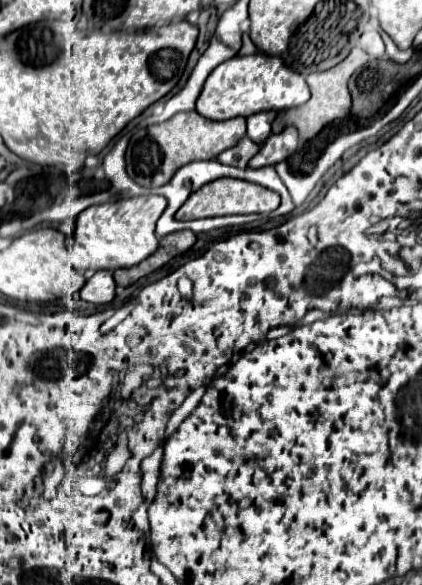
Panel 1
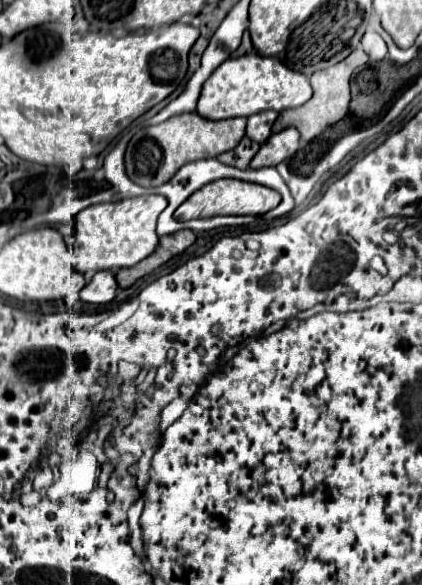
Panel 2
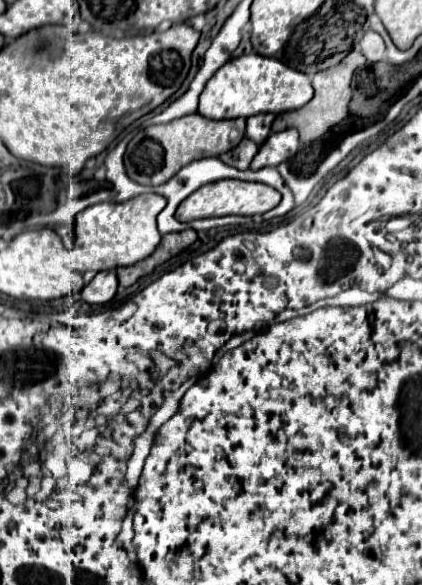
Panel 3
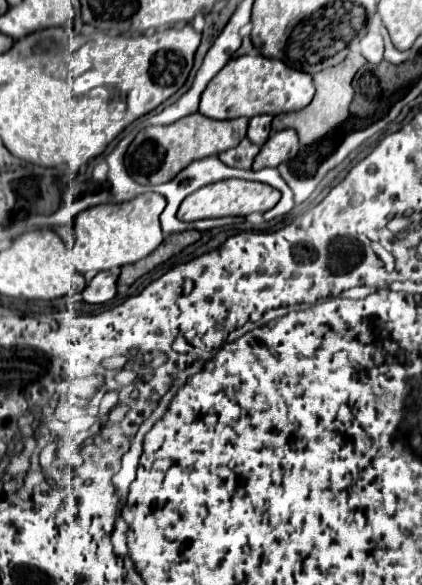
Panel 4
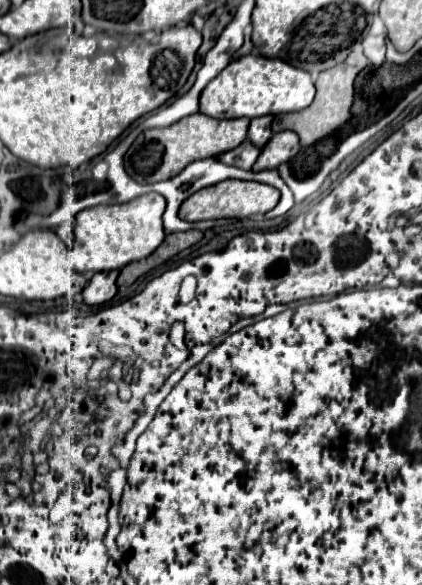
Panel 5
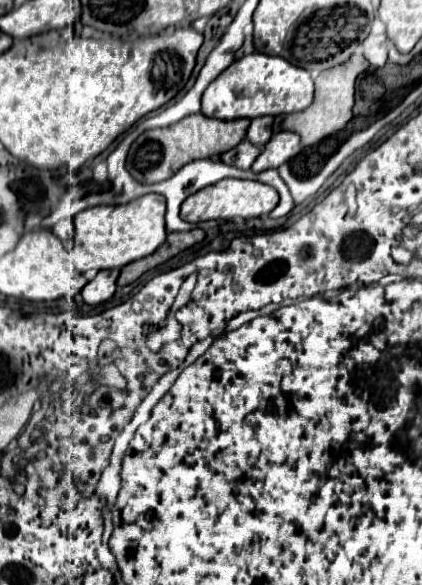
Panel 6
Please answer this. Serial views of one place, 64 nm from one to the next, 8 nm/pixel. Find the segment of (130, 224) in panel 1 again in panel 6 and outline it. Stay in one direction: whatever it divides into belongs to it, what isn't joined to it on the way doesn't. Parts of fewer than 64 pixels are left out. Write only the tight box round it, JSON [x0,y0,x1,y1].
[72,194,166,272]

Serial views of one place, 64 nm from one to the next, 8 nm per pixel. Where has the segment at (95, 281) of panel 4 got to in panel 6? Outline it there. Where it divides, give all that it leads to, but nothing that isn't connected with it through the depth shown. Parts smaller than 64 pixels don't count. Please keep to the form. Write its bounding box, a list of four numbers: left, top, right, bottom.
[82,270,120,306]

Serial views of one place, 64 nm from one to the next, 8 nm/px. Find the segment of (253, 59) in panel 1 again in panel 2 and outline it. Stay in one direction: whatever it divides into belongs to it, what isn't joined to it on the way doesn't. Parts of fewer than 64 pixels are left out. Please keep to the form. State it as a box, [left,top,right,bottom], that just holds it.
[196,52,312,120]

